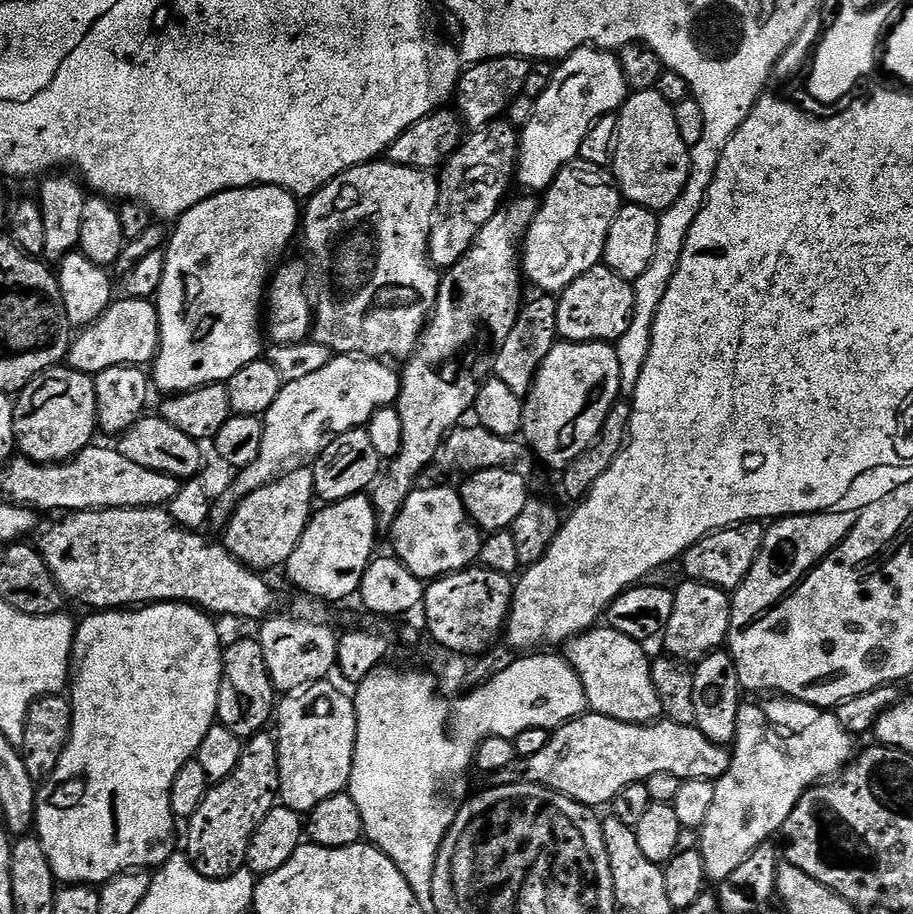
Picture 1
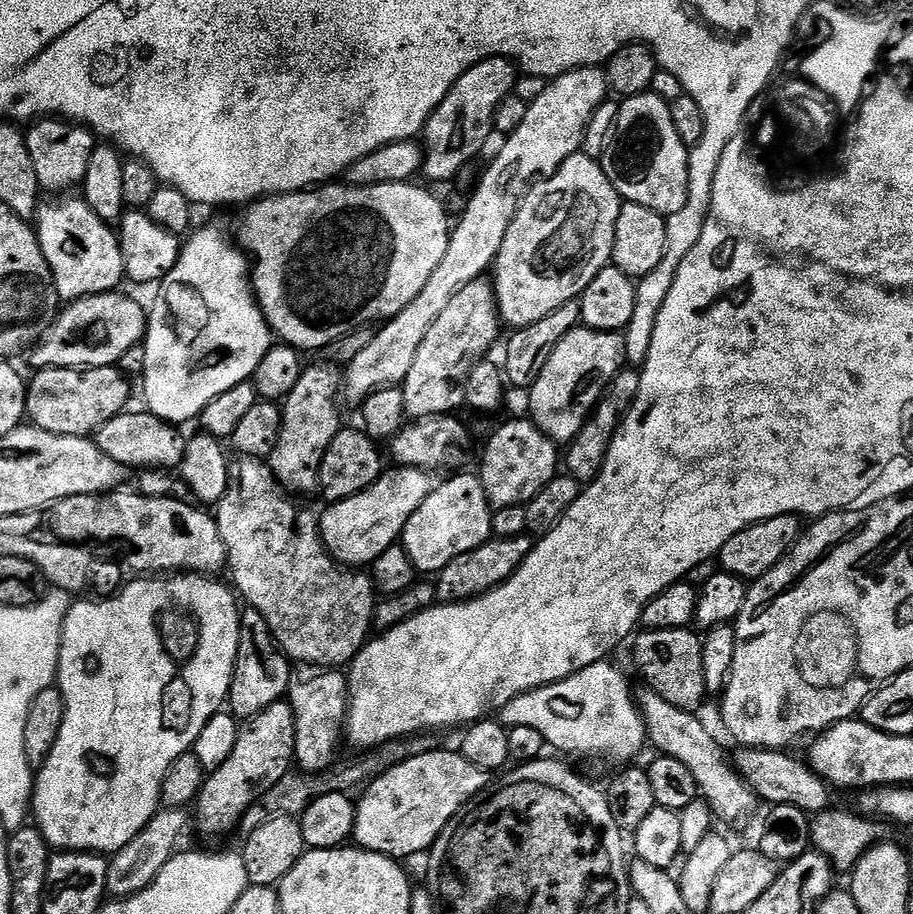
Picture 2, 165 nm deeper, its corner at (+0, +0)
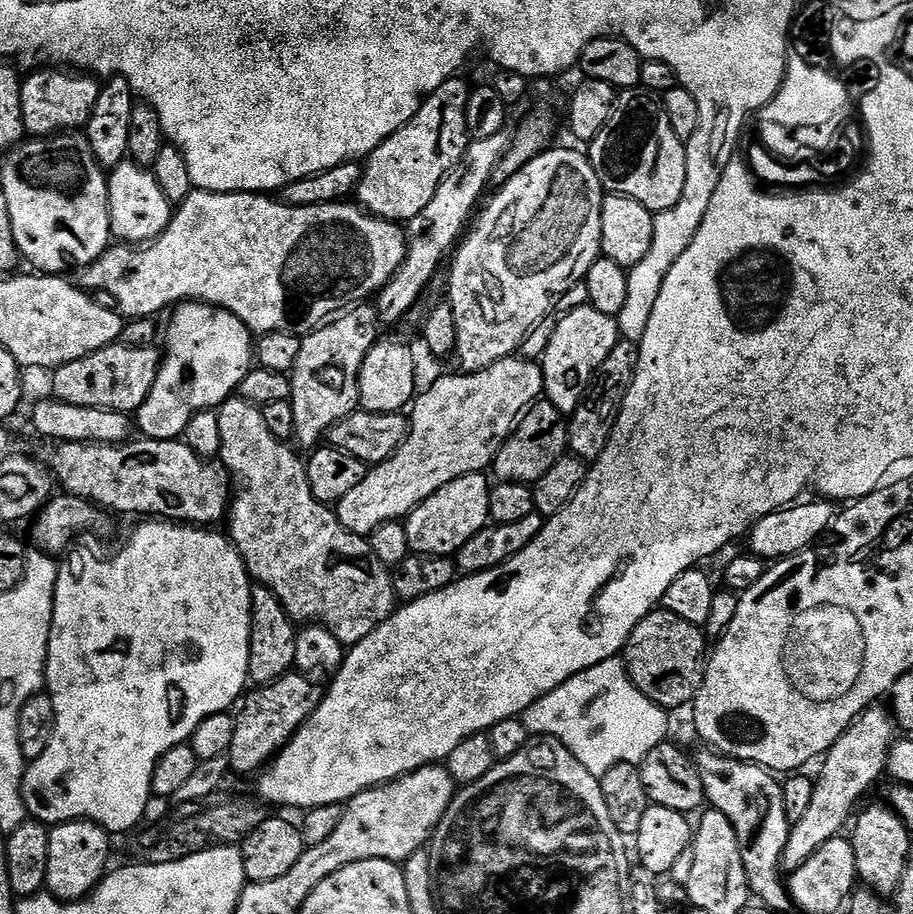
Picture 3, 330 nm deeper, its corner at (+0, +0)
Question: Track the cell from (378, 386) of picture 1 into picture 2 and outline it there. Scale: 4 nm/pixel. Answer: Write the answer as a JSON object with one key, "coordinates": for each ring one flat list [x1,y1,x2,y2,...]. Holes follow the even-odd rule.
{"coordinates":[[589,66,587,68,573,68,561,74,561,76,549,79,545,83,544,89,538,94,536,100,531,101,525,107,524,117,513,132,507,133,504,145,500,148,500,153,492,160,492,165,484,172,484,177,480,180,480,185,472,192,472,197,468,200,468,205,464,208,464,213,460,216,460,221,455,221,451,229,448,245,446,246,442,258,435,264,432,273,428,275,428,281,424,283,416,297,409,301,408,305,394,317,391,317,383,325,384,328,372,341,370,339,358,350,352,360,347,361,345,371,342,376,343,383,353,392,357,398,377,389,399,385,406,378,410,370,410,362,414,362,414,350,418,350,418,342,426,332,430,322,436,316,436,309,444,304,461,287,469,281,477,279,481,274,489,271,497,251,500,248,502,238,508,229,508,221,516,212,516,207,520,205,520,197,524,195,526,189,537,178,545,174,555,172,556,167,565,160,566,157,581,151,584,139,584,130,588,126,588,121,592,119,593,113,599,104,605,103,609,95,608,79,599,67]]}

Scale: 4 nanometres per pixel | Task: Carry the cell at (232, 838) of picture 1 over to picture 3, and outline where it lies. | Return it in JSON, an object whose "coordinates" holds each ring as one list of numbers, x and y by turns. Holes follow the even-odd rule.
{"coordinates":[[295,670,287,672,273,684,253,687,243,697,239,705,240,712,235,713,234,742,230,742,227,755,229,769,233,773,241,772,248,776,251,772,259,773,271,764,276,753,281,752,292,741,297,730,312,717,314,710,318,710,321,695,322,688,319,683,309,680]]}

